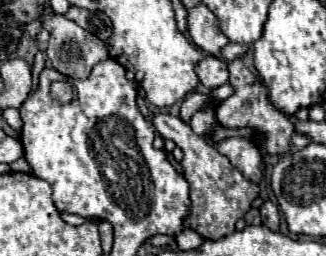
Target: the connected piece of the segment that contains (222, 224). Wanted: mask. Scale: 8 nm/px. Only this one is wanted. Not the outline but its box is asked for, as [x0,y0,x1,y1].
[152,114,258,238]

